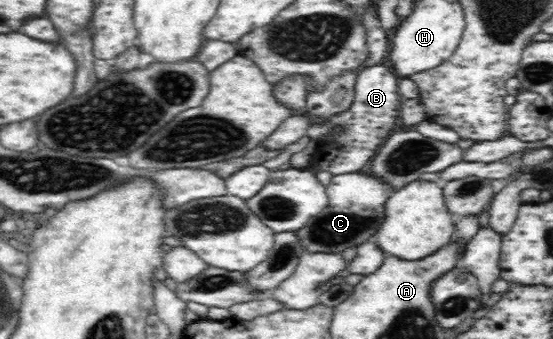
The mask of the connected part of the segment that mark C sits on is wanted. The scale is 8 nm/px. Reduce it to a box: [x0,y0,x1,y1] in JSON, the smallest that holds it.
[294,170,392,254]

